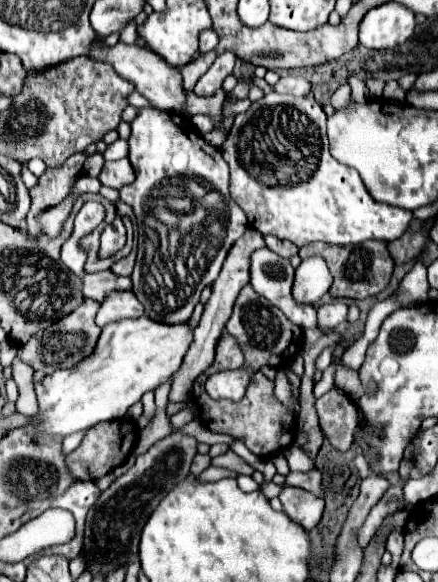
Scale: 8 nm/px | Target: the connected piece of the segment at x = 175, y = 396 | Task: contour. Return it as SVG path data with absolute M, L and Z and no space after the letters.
M248 228L244 232L244 236L230 248L228 252L228 258L224 260L224 266L222 266L222 272L218 276L218 280L212 284L214 290L212 290L212 296L210 300L206 302L204 306L204 314L200 318L200 324L194 328L194 340L190 344L190 350L188 354L184 356L184 362L180 366L180 370L172 376L172 390L170 390L170 400L172 402L186 402L188 396L190 396L190 390L192 390L192 384L196 380L196 376L200 376L212 362L214 362L214 348L216 348L216 342L218 342L218 336L224 332L224 326L232 314L232 306L234 306L234 300L238 296L238 292L248 284L250 280L250 254L258 248L264 248L264 238L258 230L254 228Z

